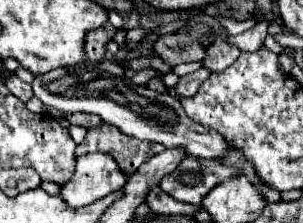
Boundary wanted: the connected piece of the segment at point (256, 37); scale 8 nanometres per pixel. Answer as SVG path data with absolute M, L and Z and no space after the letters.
M261 20L261 22L257 22L251 30L243 32L243 34L237 34L237 36L231 36L231 34L229 34L225 40L227 40L231 46L239 48L241 52L257 52L259 48L263 48L265 36L267 36L267 22Z

